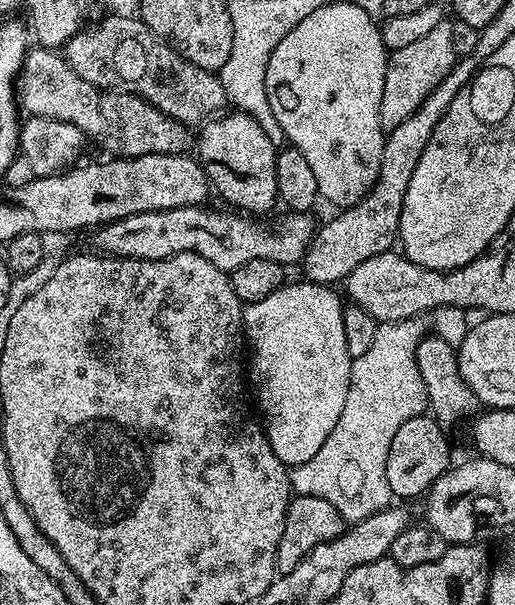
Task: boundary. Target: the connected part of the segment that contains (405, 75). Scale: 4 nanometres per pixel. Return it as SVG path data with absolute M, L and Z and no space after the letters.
M443 18L439 26L434 26L424 38L418 38L414 43L388 53L381 103L382 128L394 128L399 126L399 122L411 118L411 114L425 101L427 94L431 94L431 90L435 90L435 86L439 86L439 82L447 78L458 59L451 46L452 29L452 23Z

